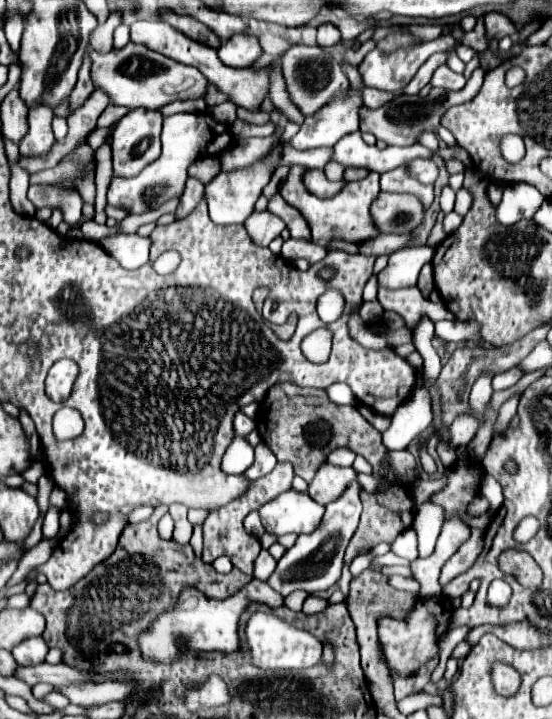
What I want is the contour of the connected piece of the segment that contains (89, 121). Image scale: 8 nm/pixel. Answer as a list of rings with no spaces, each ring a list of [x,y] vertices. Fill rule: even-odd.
[[[95,91],[81,109],[77,109],[73,115],[67,117],[69,133],[67,133],[65,139],[61,139],[53,145],[47,159],[25,159],[25,157],[21,157],[21,165],[29,173],[35,173],[35,171],[41,171],[41,169],[47,169],[47,167],[55,167],[69,151],[73,151],[77,145],[87,141],[89,133],[97,127],[97,119],[107,105],[109,105],[107,95],[103,91]]]

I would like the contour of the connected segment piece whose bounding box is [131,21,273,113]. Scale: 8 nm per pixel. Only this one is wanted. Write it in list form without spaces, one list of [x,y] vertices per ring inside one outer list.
[[[137,21],[137,23],[131,25],[131,41],[143,43],[149,49],[153,49],[153,51],[157,51],[157,53],[161,53],[161,55],[165,55],[169,59],[175,59],[179,63],[197,67],[205,75],[205,79],[209,83],[213,83],[221,93],[225,93],[229,97],[229,101],[233,105],[243,107],[243,109],[247,109],[251,113],[259,113],[263,99],[267,99],[267,95],[269,95],[273,67],[263,67],[259,71],[255,71],[255,69],[233,69],[233,67],[227,67],[227,65],[223,65],[219,61],[215,49],[205,47],[203,43],[197,43],[197,41],[181,35],[177,29],[169,27],[169,23],[163,23],[163,21]]]

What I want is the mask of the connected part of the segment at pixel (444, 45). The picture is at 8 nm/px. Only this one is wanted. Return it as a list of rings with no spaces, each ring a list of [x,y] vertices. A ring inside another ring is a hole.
[[[441,35],[435,41],[427,41],[427,43],[421,43],[419,47],[411,47],[411,49],[397,49],[395,53],[383,53],[379,49],[373,49],[365,55],[363,63],[359,65],[359,73],[363,77],[363,83],[367,87],[375,87],[375,89],[383,89],[383,91],[401,91],[413,79],[417,69],[429,59],[429,55],[433,55],[437,51],[447,51],[449,53],[448,67],[453,71],[457,71],[457,73],[463,73],[466,64],[457,56],[453,41],[455,39],[451,35]]]

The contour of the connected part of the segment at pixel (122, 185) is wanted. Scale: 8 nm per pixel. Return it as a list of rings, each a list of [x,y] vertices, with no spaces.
[[[177,113],[163,119],[163,133],[161,133],[163,151],[157,161],[147,165],[135,177],[119,177],[113,175],[109,191],[107,191],[107,205],[123,207],[127,213],[141,215],[151,211],[153,207],[159,209],[167,199],[181,195],[187,179],[189,165],[199,157],[201,151],[211,149],[211,155],[219,153],[219,135],[217,135],[217,121],[209,113]]]

